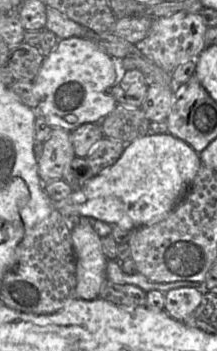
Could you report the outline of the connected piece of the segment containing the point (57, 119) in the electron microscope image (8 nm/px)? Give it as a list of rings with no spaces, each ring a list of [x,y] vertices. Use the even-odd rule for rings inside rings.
[[[73,36],[60,39],[56,47],[44,58],[33,84],[38,100],[38,106],[33,110],[37,115],[44,117],[51,128],[61,128],[71,132],[85,123],[100,123],[117,104],[113,96],[116,71],[111,56],[88,38]]]

